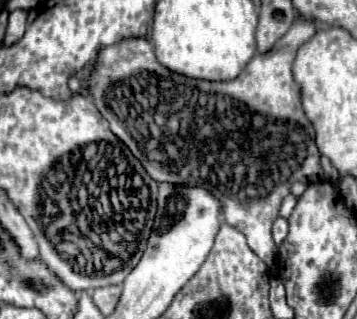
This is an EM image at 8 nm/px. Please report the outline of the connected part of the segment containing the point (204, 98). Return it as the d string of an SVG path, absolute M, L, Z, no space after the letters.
M294 23L270 51L254 55L234 81L224 83L178 75L158 63L154 47L144 37L132 37L100 49L88 81L92 103L110 123L110 131L134 153L148 175L158 183L182 183L188 187L204 187L214 193L222 201L224 221L246 235L248 247L270 267L270 271L276 271L278 259L278 247L274 245L270 229L278 217L282 199L296 181L318 183L326 179L320 167L320 151L314 143L314 127L302 111L300 89L292 77L292 61L300 45L314 33L316 23Z

